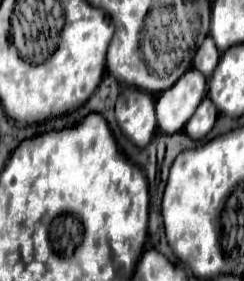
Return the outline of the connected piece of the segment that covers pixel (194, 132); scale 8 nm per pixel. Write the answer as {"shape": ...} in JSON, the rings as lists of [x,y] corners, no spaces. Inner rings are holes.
{"shape":[[[208,97],[198,105],[196,113],[192,115],[192,119],[188,121],[188,125],[184,127],[184,133],[188,133],[188,137],[192,139],[204,139],[212,127],[214,127],[214,121],[216,121],[218,113],[216,113],[216,107],[212,105],[212,101],[208,101]]]}

